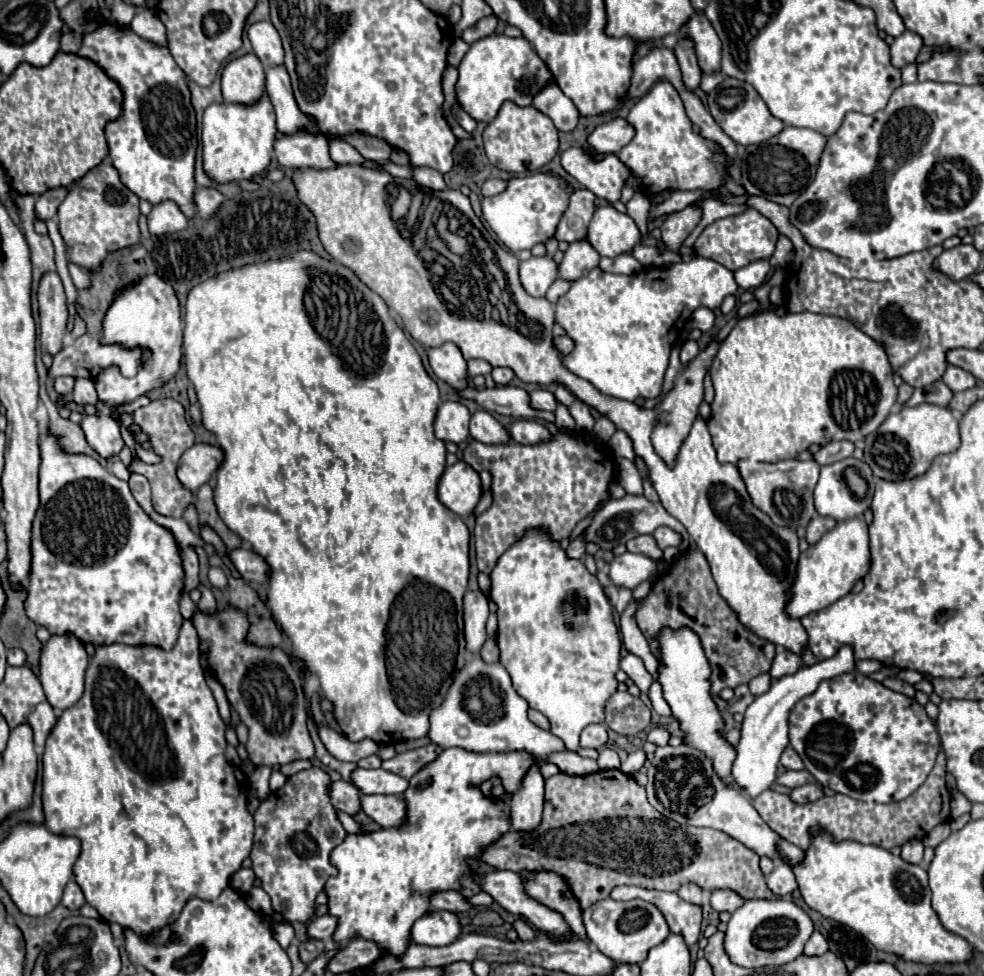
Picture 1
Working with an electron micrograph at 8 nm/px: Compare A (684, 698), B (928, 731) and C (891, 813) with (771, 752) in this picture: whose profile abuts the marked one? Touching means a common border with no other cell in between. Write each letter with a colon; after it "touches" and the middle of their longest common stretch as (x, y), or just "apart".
A: touches (731, 768)
B: touches (807, 695)
C: touches (761, 792)

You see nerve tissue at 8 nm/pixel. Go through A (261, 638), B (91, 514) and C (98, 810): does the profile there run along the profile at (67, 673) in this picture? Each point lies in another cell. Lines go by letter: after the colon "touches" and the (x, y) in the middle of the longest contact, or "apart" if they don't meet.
A: apart
B: touches (72, 634)
C: touches (84, 687)

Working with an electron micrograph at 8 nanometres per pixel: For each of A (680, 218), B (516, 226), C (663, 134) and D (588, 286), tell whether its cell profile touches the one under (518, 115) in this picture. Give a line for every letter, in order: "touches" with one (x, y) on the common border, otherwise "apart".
A: apart
B: touches (523, 174)
C: apart
D: apart

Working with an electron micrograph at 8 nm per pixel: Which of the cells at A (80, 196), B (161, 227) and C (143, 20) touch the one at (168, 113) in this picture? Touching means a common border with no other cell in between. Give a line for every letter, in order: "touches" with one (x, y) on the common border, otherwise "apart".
A: touches (121, 180)
B: touches (177, 207)
C: touches (146, 39)

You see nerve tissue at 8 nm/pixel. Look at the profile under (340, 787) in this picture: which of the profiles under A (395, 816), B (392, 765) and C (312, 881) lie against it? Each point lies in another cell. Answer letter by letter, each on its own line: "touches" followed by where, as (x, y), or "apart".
A: touches (359, 801)
B: apart
C: touches (328, 796)

